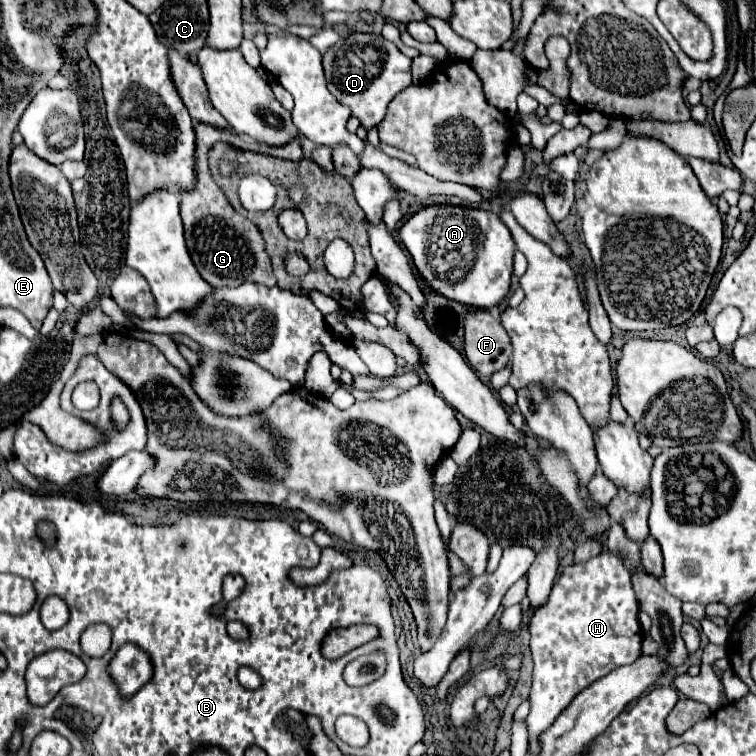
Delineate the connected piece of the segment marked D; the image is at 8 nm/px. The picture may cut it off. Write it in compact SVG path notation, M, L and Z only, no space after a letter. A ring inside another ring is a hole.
M373 30L351 32L347 36L341 36L323 54L323 68L331 94L339 102L343 102L343 106L351 108L351 116L359 118L361 126L367 132L383 120L389 102L413 84L411 58L407 58L393 42L385 40Z

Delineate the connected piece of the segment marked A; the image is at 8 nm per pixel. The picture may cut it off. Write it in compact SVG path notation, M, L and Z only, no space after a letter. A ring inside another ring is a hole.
M425 206L397 230L397 236L401 244L409 250L423 282L437 294L475 310L477 308L489 310L501 304L509 294L515 242L497 214L487 212L483 208L467 208L467 206Z

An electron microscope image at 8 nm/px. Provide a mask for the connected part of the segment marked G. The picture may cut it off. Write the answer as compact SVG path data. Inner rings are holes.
M195 122L195 186L191 190L181 192L181 218L185 228L185 240L187 250L191 254L191 260L197 268L197 272L211 284L211 286L237 286L245 280L249 282L261 282L267 286L275 286L275 276L271 272L271 260L265 254L263 238L259 228L249 222L247 218L239 218L239 214L233 210L233 206L227 202L221 188L213 182L209 168L207 168L207 152L217 142L223 140L231 146L243 144L251 152L259 154L271 154L287 160L299 160L303 158L301 138L293 138L287 146L267 146L259 144L243 134L237 134L235 130L215 130L215 126L207 126L201 122Z

